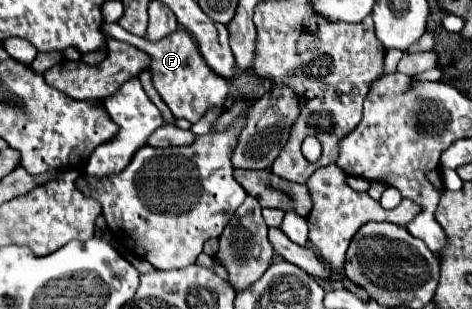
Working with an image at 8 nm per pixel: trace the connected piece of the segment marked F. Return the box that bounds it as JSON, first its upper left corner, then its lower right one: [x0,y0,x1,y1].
[103,23,229,123]

